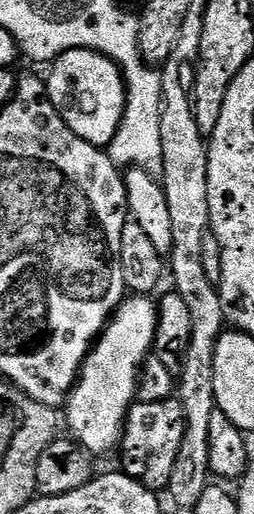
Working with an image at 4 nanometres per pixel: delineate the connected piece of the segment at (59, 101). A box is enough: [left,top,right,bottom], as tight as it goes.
[46,49,128,147]

